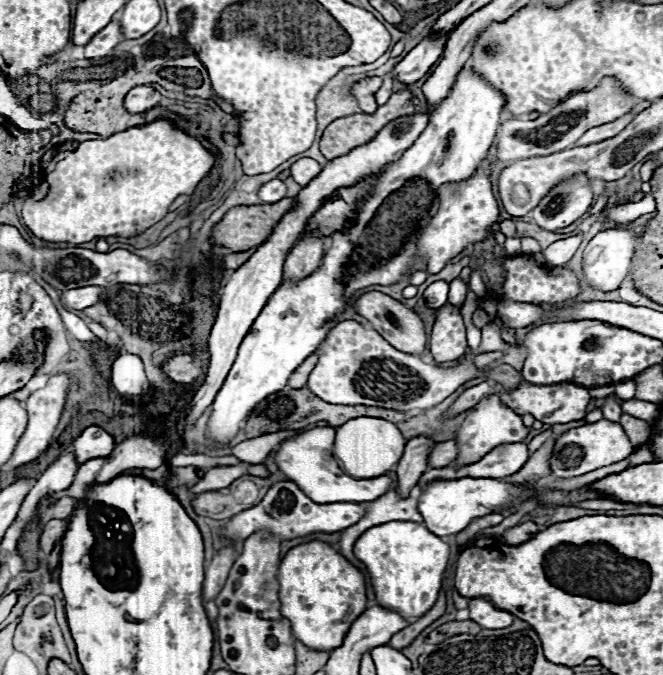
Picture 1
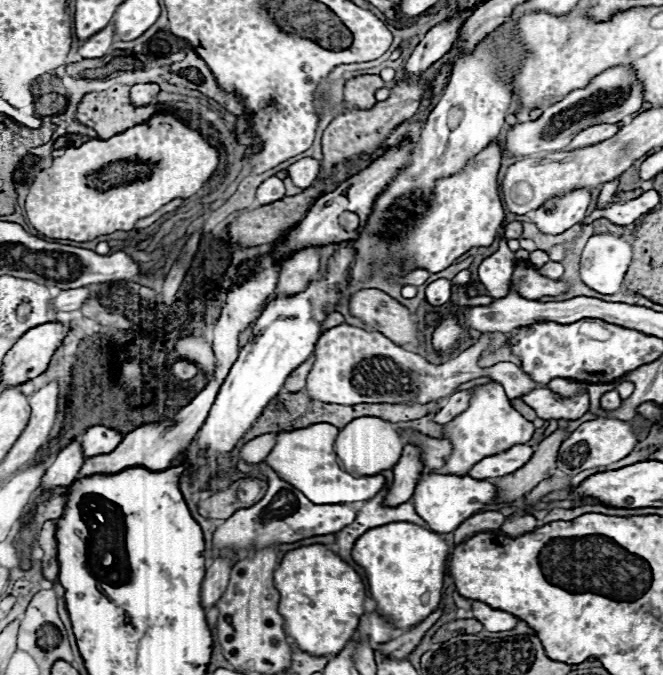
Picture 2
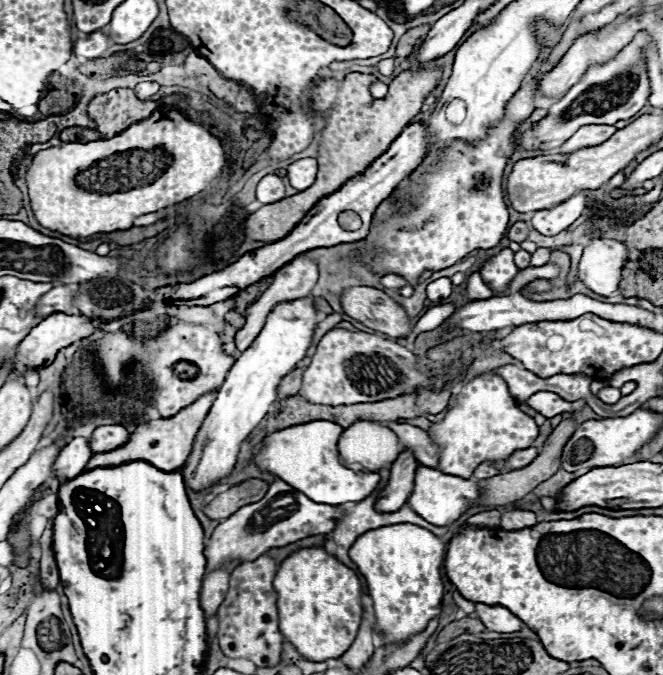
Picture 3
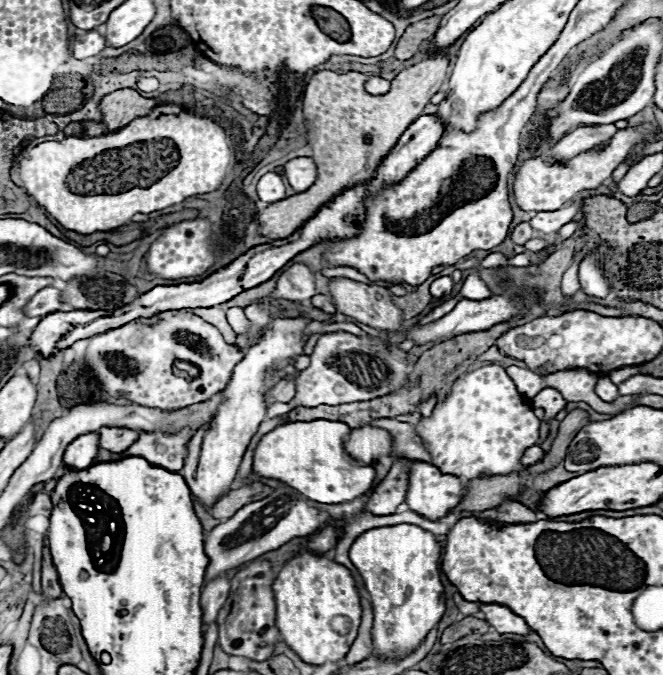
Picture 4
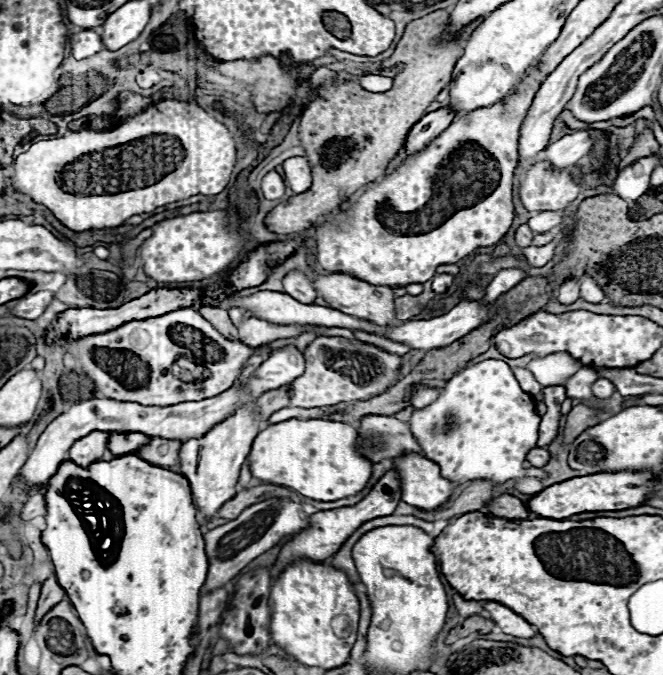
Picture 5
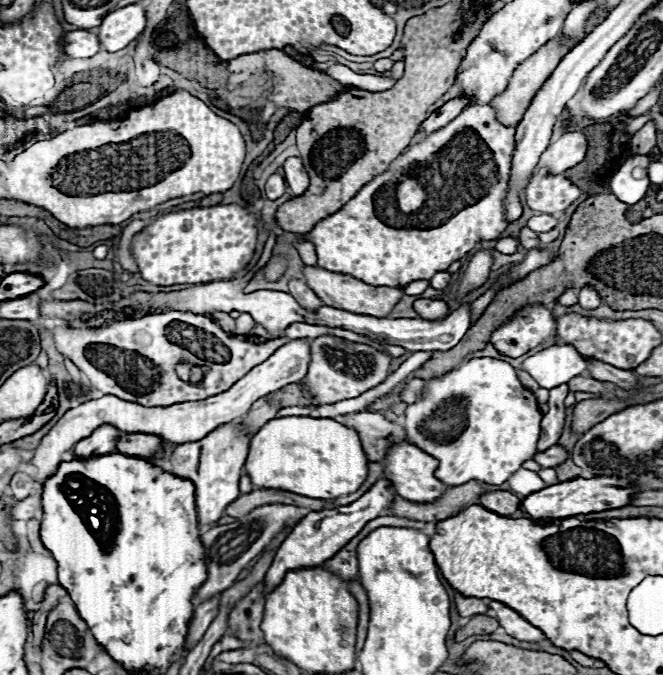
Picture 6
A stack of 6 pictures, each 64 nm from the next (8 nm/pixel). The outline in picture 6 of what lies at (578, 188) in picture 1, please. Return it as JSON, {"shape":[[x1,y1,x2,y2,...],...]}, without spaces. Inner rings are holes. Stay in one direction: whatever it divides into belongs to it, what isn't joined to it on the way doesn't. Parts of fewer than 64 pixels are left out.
{"shape":[[538,214,538,216,532,216,532,218,528,220,528,228,534,230,536,234,548,232,548,230,552,230,556,224,558,224,558,220,556,220,556,216,552,216,552,214]]}

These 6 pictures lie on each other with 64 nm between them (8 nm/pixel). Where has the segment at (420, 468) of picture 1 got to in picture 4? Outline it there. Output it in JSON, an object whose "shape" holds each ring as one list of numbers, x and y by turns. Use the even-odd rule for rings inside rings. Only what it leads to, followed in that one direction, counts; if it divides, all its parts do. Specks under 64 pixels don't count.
{"shape":[[398,458,392,464,388,476,378,484,378,488,370,496,370,502,366,506,368,512,376,516,386,516,396,512,396,508,404,502,408,492,408,468,410,460,404,458]]}

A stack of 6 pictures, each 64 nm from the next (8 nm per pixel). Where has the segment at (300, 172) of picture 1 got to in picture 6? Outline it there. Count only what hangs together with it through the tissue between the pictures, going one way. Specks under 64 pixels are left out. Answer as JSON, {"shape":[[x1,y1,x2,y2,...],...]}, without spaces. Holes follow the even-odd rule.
{"shape":[[296,156,288,158,284,162,284,172,286,172,284,178,288,182,288,188,292,190,294,196,300,196,302,192,306,192,306,188,308,188,308,172,306,172,300,158,296,158]]}

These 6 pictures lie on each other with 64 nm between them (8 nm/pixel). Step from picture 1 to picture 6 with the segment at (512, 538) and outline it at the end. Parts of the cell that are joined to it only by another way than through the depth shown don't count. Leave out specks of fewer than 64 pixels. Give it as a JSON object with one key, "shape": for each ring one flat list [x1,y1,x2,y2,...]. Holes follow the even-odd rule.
{"shape":[[488,492,480,498,480,506,500,516,512,516,520,510,520,498,510,492]]}

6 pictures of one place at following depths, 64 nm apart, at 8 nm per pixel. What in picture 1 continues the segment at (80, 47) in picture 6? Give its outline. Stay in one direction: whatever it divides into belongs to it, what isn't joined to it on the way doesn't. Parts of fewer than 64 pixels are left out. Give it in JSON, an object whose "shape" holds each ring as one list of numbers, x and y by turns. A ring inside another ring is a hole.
{"shape":[[112,20,106,28,102,28,86,46,84,54,86,58,104,58,110,56,112,50,122,42,122,32,120,32,120,22]]}

